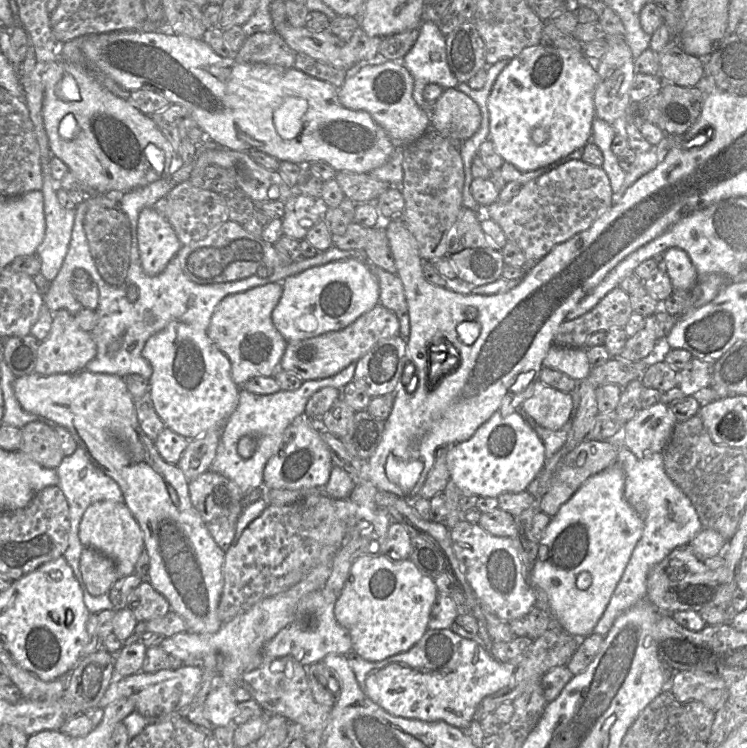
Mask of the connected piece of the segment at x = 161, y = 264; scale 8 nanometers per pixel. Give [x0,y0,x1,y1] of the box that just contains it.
[137,207,182,276]

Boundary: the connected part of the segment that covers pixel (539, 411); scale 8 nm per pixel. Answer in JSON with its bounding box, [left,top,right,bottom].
[521,380,573,431]

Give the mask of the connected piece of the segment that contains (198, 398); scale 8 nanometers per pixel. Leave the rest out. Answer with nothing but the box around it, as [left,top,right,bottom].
[142,321,240,440]

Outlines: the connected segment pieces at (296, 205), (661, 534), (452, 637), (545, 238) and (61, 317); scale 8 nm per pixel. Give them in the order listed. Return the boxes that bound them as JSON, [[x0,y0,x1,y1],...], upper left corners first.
[[282,193,322,240],[593,445,704,636],[347,628,516,730],[482,160,613,265],[34,309,97,376]]

